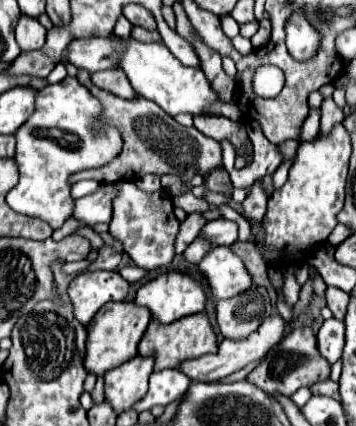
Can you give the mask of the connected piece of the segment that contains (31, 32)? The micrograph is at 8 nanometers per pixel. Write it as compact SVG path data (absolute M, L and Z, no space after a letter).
M20 16L16 26L16 42L22 52L40 50L46 42L46 28L30 16Z

